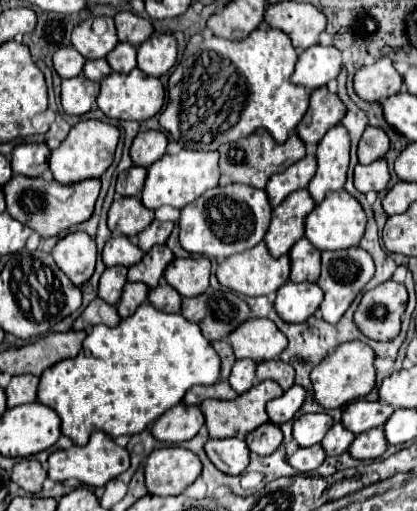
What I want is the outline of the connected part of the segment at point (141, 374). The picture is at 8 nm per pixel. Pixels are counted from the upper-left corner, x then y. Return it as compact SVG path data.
M142 303L140 309L138 309L138 313L134 313L134 315L130 315L130 317L122 319L118 327L96 325L96 327L92 329L92 333L88 333L88 337L84 339L84 345L82 345L82 351L78 353L78 357L74 357L74 359L64 359L64 361L60 361L60 363L56 363L56 365L52 365L52 367L48 367L48 369L42 373L42 377L40 377L38 401L44 403L44 405L48 405L48 407L52 407L52 409L60 415L60 419L62 419L62 435L70 437L76 445L86 445L88 439L90 439L90 435L92 435L94 431L104 431L104 433L108 433L110 437L136 435L136 433L144 431L148 423L156 421L162 413L166 413L168 409L172 409L174 405L178 405L178 403L184 399L184 395L186 395L186 391L188 391L190 387L194 387L194 385L214 385L214 383L218 381L218 377L220 377L220 357L218 357L218 353L214 353L214 347L202 337L202 331L198 329L198 325L194 325L192 321L186 321L180 313L178 313L178 315L176 315L176 313L164 313L164 311L154 309L150 303Z

